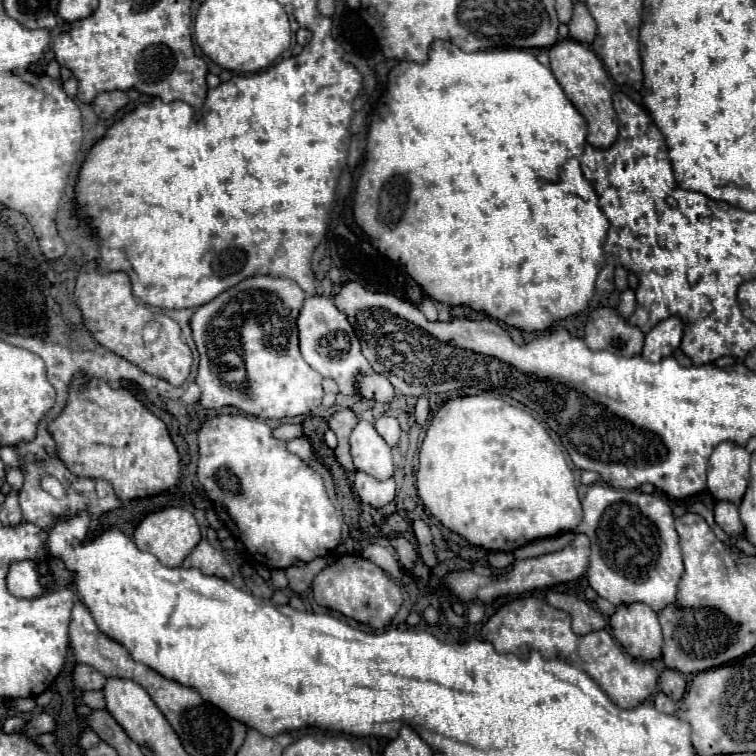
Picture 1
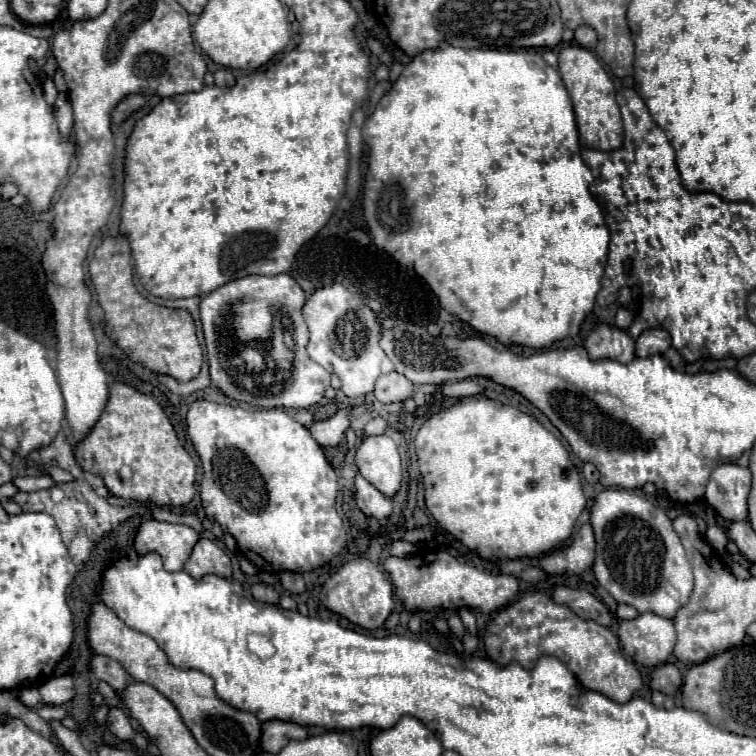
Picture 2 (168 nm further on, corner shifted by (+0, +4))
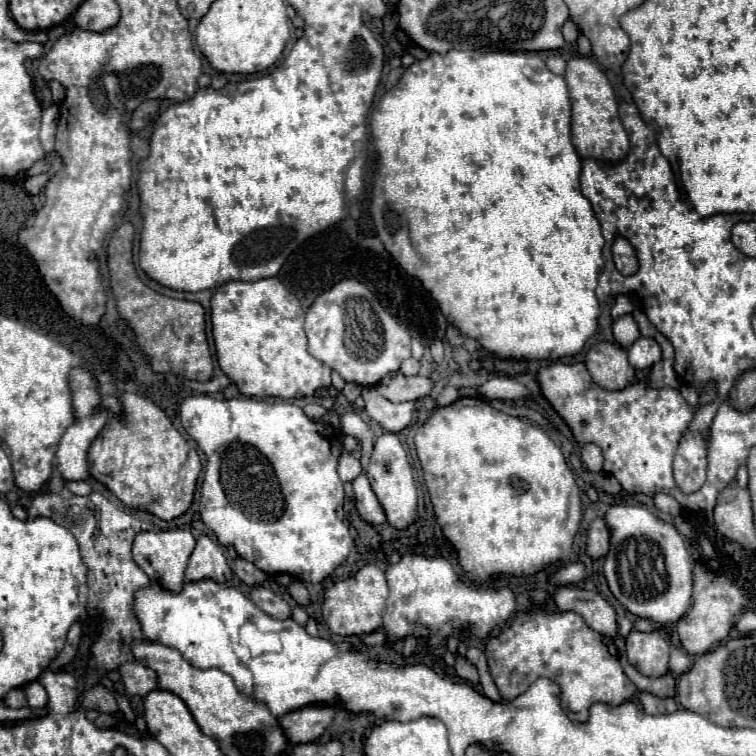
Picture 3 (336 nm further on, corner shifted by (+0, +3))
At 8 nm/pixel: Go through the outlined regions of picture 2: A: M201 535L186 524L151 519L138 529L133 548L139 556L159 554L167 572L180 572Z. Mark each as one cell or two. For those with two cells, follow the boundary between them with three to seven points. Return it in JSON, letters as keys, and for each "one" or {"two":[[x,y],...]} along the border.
{"A":"one"}

